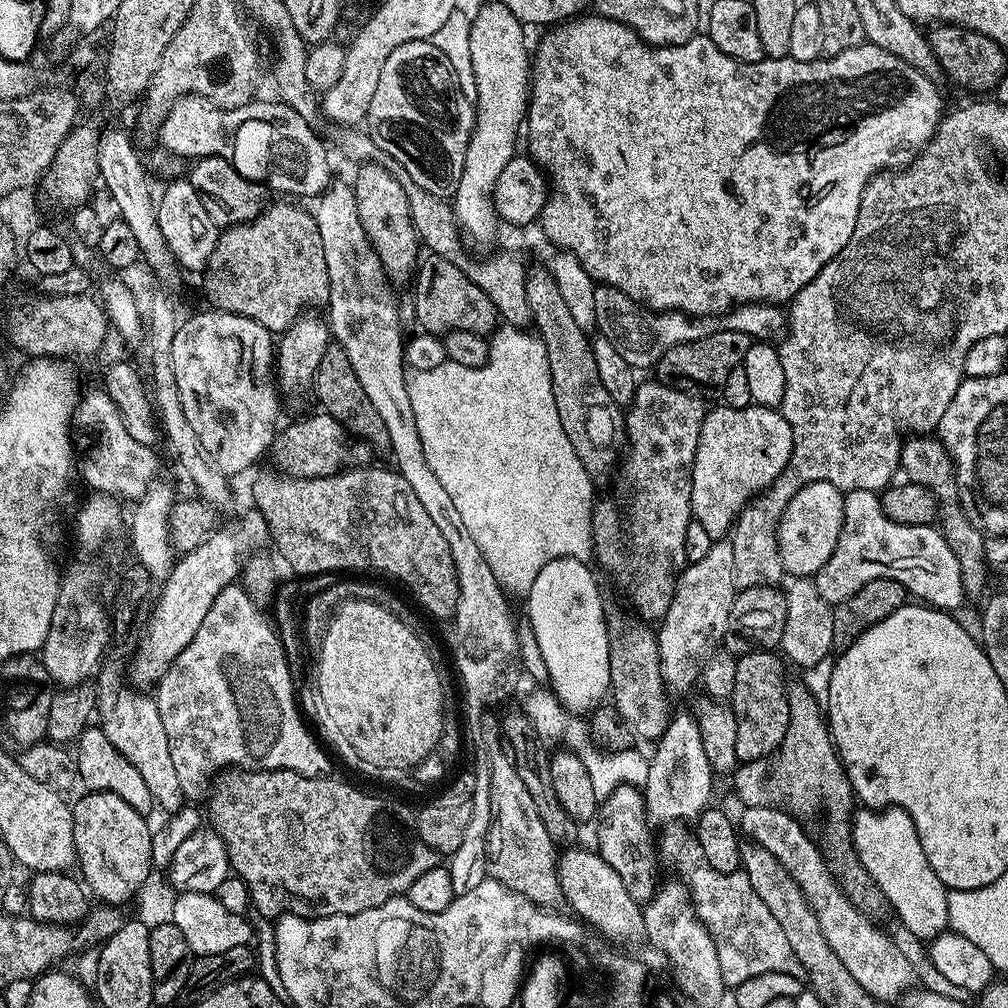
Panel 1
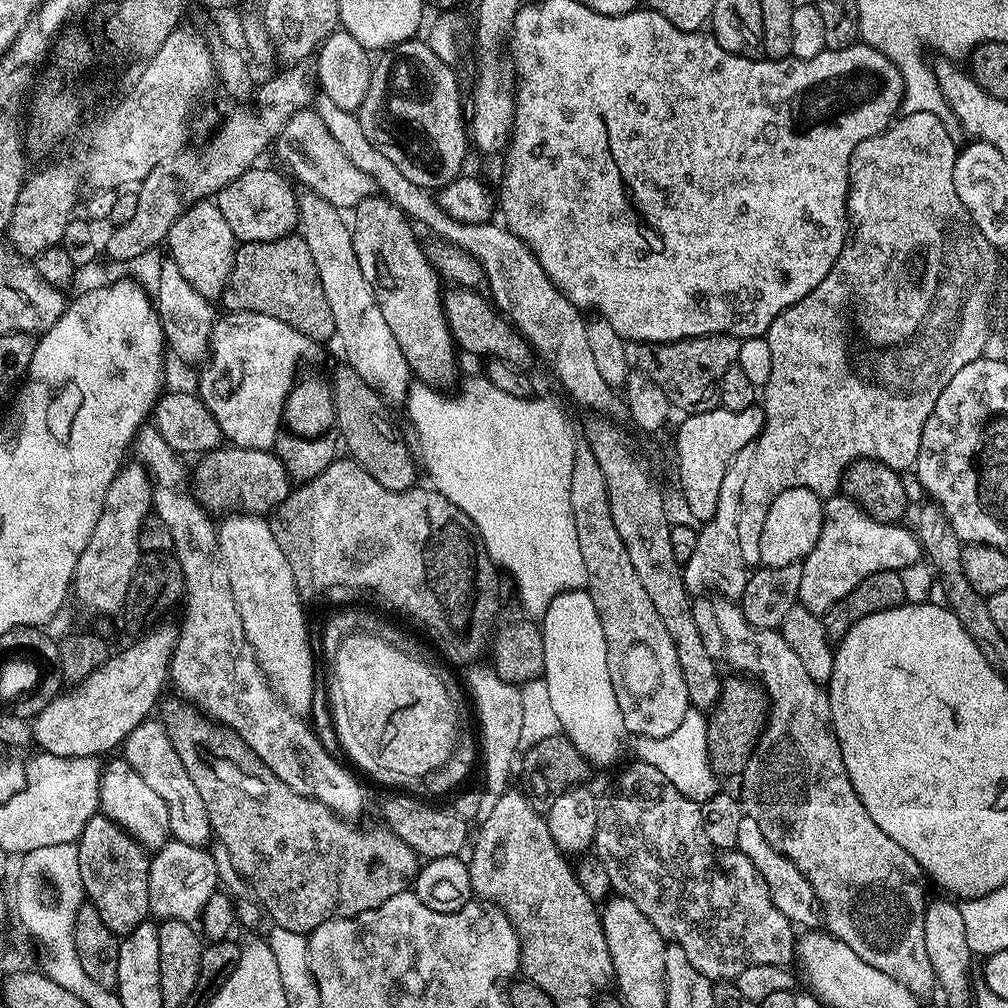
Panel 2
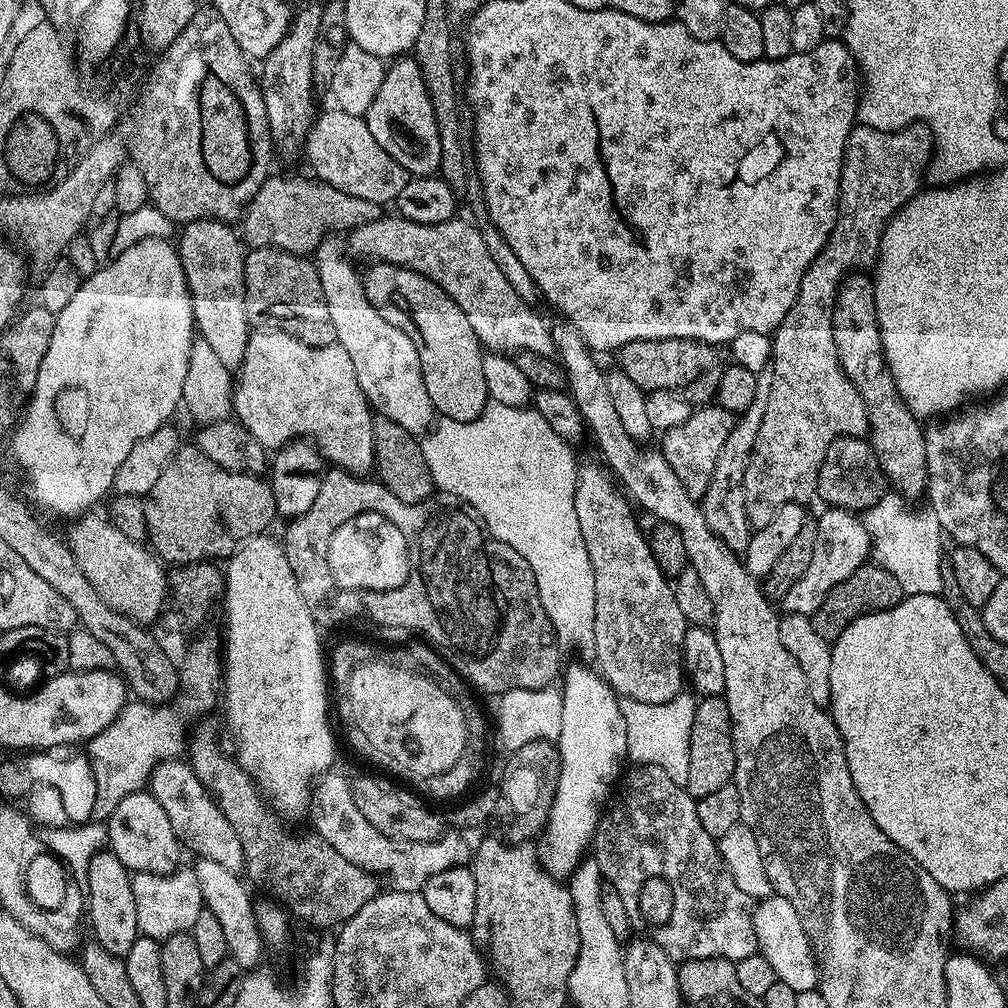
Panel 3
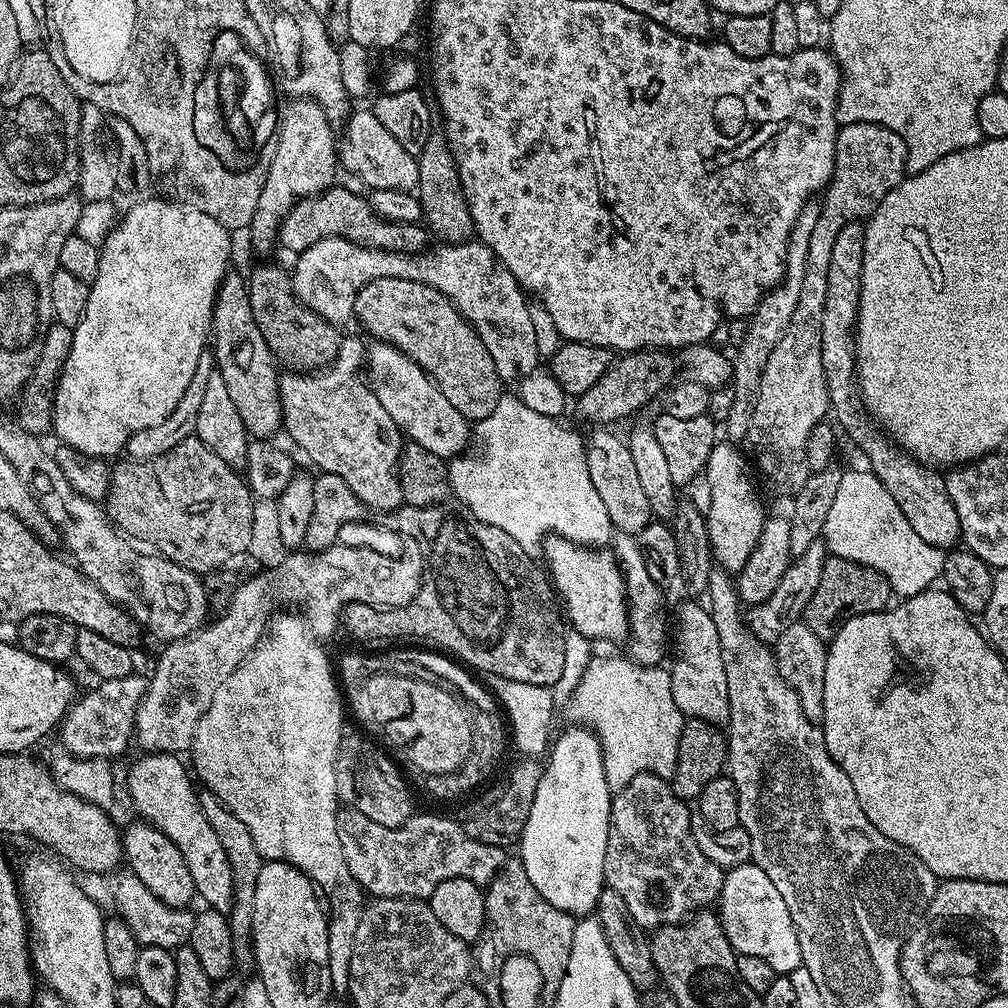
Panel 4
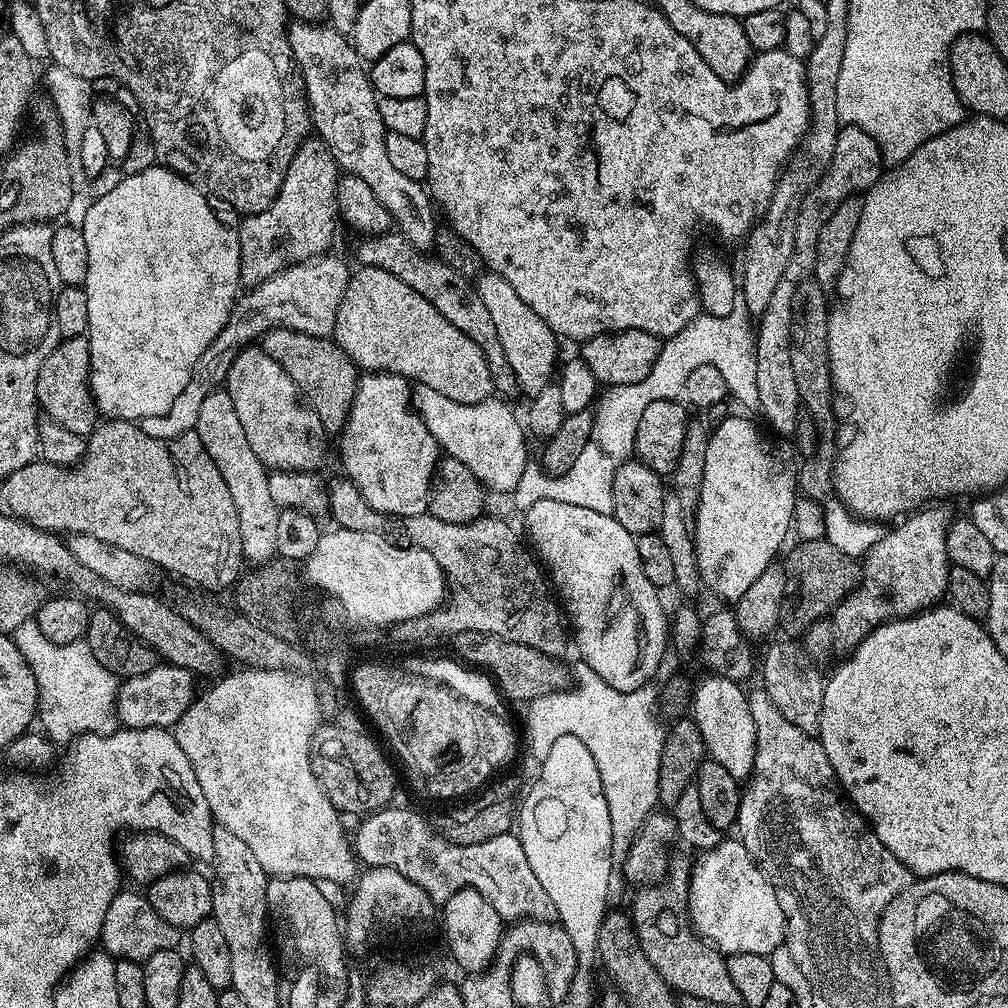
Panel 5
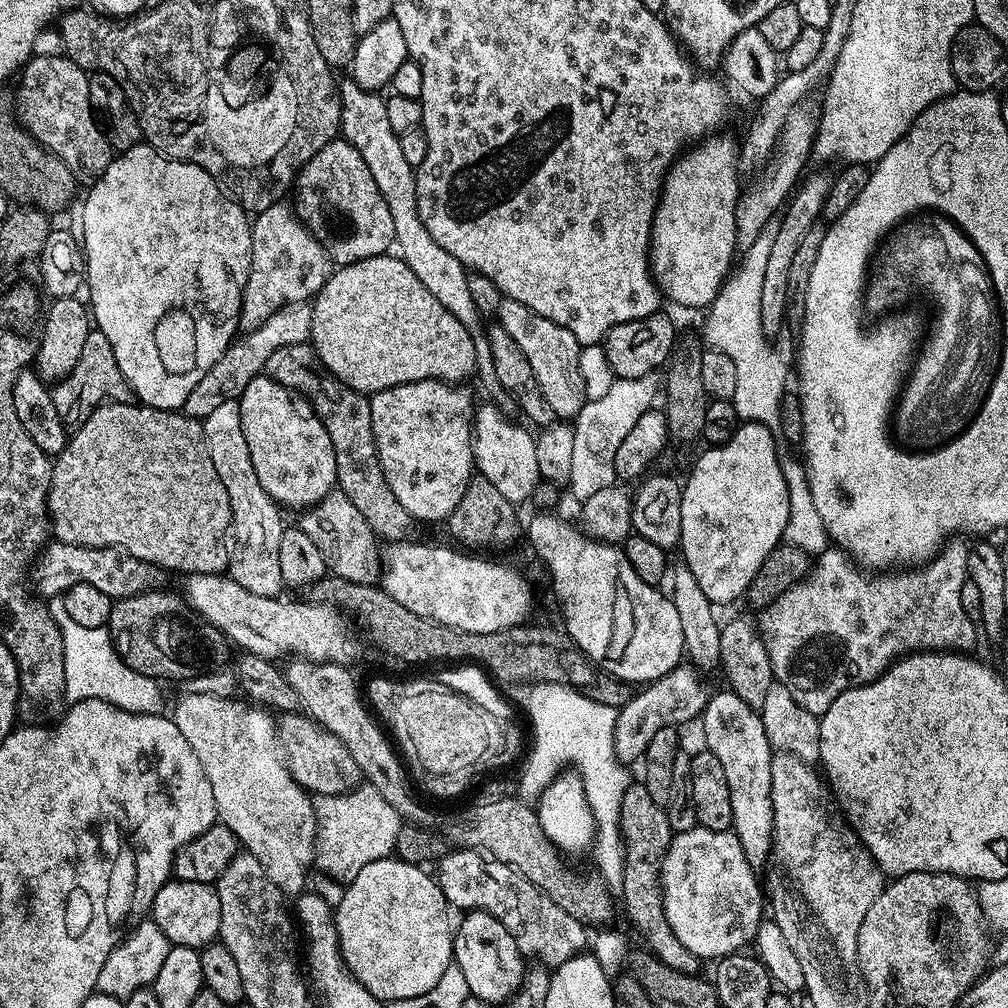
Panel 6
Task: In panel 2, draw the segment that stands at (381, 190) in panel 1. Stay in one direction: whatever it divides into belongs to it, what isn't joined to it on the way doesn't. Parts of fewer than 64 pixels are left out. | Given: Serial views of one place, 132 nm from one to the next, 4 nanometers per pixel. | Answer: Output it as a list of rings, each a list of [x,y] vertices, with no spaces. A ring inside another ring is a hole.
[[[383,194],[367,196],[356,205],[354,215],[356,221],[353,219],[350,227],[358,267],[362,269],[362,278],[372,285],[382,318],[386,318],[394,338],[398,338],[398,350],[402,350],[408,369],[423,383],[448,386],[444,384],[458,376],[458,349],[446,322],[441,277],[432,267],[429,253],[416,241],[413,221]]]

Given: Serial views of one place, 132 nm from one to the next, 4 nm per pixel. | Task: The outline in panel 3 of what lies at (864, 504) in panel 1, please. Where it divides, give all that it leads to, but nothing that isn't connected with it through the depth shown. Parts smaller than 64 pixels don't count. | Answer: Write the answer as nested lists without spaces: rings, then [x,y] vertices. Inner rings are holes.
[[[831,506],[823,509],[821,516],[815,517],[816,541],[814,542],[814,558],[810,558],[810,566],[806,566],[806,574],[790,586],[789,592],[782,601],[783,611],[789,616],[812,617],[826,602],[826,594],[834,586],[846,582],[854,570],[858,570],[869,559],[872,551],[872,540],[867,532],[863,519],[855,512],[847,512],[844,508]]]

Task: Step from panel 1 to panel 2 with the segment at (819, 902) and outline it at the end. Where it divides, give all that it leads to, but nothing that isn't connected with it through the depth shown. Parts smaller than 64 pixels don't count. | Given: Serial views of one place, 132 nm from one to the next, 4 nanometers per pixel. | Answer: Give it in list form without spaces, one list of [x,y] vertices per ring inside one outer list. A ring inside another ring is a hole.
[[[741,815],[738,822],[738,842],[735,851],[746,854],[746,858],[750,858],[750,862],[754,862],[754,870],[758,870],[762,882],[766,882],[766,890],[770,892],[774,906],[778,906],[778,910],[782,910],[782,914],[786,914],[786,918],[791,924],[799,927],[801,924],[801,929],[804,930],[816,930],[821,927],[820,903],[810,882],[806,882],[802,870],[798,870],[798,866],[794,866],[794,862],[790,862],[790,858],[778,854],[778,850],[774,850],[774,846],[770,846],[770,842],[766,842],[766,837],[762,834],[762,829],[758,827],[758,822],[754,822],[754,818]]]

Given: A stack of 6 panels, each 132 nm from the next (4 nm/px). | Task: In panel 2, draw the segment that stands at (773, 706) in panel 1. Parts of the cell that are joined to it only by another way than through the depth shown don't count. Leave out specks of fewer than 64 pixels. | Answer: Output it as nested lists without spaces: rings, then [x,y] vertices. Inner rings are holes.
[[[743,674],[728,675],[723,677],[716,707],[711,709],[707,717],[706,742],[710,766],[716,771],[716,775],[721,778],[736,778],[744,771],[746,762],[758,742],[760,731],[764,728],[764,722],[768,719],[768,697],[755,679]]]

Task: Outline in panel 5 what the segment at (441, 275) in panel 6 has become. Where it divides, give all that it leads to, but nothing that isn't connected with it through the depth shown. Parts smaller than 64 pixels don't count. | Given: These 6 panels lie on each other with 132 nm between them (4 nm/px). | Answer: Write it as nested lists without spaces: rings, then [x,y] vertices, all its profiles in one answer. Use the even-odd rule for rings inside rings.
[[[293,21],[287,27],[288,45],[304,83],[305,96],[312,112],[315,135],[324,141],[337,165],[347,175],[362,178],[388,211],[395,231],[416,248],[431,249],[435,242],[437,213],[425,185],[406,178],[390,163],[386,154],[386,131],[378,114],[378,97],[368,78],[367,67],[351,41],[326,24]]]

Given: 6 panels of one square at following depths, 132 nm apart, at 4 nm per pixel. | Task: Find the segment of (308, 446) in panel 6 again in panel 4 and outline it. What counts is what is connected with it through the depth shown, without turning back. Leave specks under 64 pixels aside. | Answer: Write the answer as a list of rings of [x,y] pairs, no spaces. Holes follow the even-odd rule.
[[[236,270],[229,271],[220,283],[216,305],[212,311],[211,335],[214,337],[218,375],[222,382],[226,382],[226,391],[229,392],[234,407],[238,409],[249,437],[258,440],[275,437],[275,432],[281,431],[284,422],[280,409],[281,373],[276,372],[278,361],[270,346],[266,346],[266,338],[262,338],[262,330],[258,330],[258,322],[254,322],[247,279],[243,275],[240,277]]]

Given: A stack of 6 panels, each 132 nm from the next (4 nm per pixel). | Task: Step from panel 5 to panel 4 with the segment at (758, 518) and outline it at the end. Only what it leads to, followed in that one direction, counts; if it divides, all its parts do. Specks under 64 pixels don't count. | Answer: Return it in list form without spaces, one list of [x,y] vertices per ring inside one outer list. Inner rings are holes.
[[[717,442],[702,473],[702,480],[708,483],[706,519],[712,559],[729,574],[739,574],[746,566],[746,560],[750,558],[750,554],[754,554],[754,548],[762,538],[766,523],[764,504],[756,493],[755,482],[752,481],[753,469],[750,467],[749,457],[744,457],[736,448],[739,447],[732,442]]]

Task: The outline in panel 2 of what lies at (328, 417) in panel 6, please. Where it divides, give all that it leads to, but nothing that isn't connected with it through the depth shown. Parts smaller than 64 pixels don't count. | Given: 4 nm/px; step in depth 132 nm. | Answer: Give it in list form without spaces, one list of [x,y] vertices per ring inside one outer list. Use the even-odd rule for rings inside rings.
[[[298,234],[283,236],[270,242],[241,243],[224,287],[223,307],[230,312],[270,314],[278,322],[286,322],[298,334],[317,342],[332,340],[336,334],[334,314],[326,302],[326,290],[318,278],[318,266],[310,255],[310,246]]]

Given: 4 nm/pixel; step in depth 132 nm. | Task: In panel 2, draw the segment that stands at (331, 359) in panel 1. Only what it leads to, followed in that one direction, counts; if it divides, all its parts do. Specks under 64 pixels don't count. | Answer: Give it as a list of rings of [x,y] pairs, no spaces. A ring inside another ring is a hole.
[[[340,362],[333,370],[330,387],[336,415],[336,430],[343,447],[344,444],[348,447],[347,455],[350,459],[362,466],[362,470],[366,470],[366,474],[370,474],[374,482],[386,486],[386,490],[405,492],[408,488],[417,487],[417,461],[414,456],[412,461],[403,438],[396,433],[396,428],[384,409],[386,406],[380,393],[374,391],[362,378],[362,374],[358,374],[358,370],[354,370],[347,362]]]

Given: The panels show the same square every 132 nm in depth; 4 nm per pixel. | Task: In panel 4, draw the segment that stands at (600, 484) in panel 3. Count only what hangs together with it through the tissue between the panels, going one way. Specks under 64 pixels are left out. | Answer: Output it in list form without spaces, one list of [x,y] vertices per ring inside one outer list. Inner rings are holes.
[[[617,533],[612,540],[612,552],[617,563],[620,565],[621,571],[625,577],[625,584],[628,588],[629,601],[629,633],[630,642],[632,644],[631,659],[641,667],[655,667],[663,660],[664,652],[666,650],[666,634],[670,632],[670,612],[666,608],[666,600],[664,598],[663,587],[654,582],[647,573],[646,564],[642,559],[640,548],[636,544],[636,539],[633,535]]]

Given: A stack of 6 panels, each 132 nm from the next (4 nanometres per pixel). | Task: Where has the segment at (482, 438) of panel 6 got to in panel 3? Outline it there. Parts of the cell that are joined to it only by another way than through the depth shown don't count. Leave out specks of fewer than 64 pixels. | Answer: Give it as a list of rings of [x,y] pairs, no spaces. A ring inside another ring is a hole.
[[[326,238],[316,247],[314,263],[322,282],[322,294],[326,294],[330,306],[336,343],[342,345],[354,361],[358,386],[362,386],[362,394],[373,409],[380,416],[390,418],[390,422],[398,422],[411,436],[423,437],[434,424],[434,401],[426,390],[424,365],[418,358],[416,343],[410,334],[390,323],[377,305],[376,308],[372,305],[369,289],[362,276],[360,281],[345,245],[332,239],[336,238]]]

